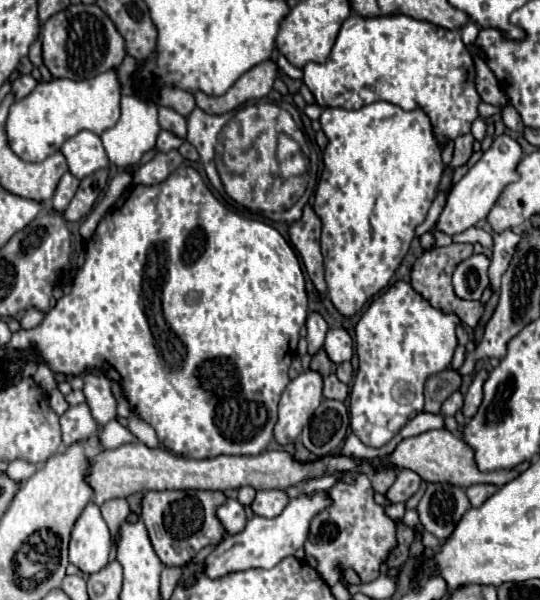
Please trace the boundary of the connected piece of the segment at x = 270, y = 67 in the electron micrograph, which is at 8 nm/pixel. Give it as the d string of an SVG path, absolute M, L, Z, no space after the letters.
M268 59L254 69L246 71L226 93L224 97L206 97L206 93L196 93L196 105L204 109L206 113L226 113L236 109L238 105L250 101L250 99L260 99L266 97L278 77L278 65Z

